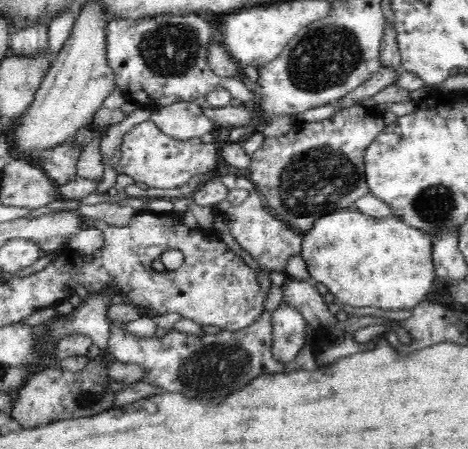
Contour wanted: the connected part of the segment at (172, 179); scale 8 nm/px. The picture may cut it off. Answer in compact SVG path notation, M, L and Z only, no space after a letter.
M152 120L136 124L122 142L122 162L118 168L118 176L130 176L140 184L148 184L150 188L180 188L190 178L198 174L216 172L218 166L218 146L204 144L200 138L190 140L176 140L158 130L158 124Z

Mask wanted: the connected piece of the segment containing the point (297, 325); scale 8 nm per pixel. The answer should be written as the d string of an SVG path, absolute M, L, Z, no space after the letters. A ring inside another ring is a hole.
M282 302L272 316L274 324L274 358L284 364L294 364L300 350L306 346L308 322L298 308L288 302Z

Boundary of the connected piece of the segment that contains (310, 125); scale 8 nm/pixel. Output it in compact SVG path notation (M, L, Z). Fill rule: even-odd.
M360 104L344 110L340 108L340 112L322 122L296 122L294 130L290 130L286 136L266 138L262 148L252 154L250 178L256 184L258 194L264 198L268 210L276 214L278 220L288 222L290 230L308 234L314 228L312 224L322 216L336 210L352 210L358 198L370 194L366 180L366 150L382 134L384 128L386 122L382 112Z

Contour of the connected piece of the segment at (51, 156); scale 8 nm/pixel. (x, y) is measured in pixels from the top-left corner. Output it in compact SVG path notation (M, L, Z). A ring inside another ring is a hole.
M68 140L54 150L38 154L36 164L40 162L46 176L54 180L58 186L66 186L68 182L76 182L80 178L78 176L80 158L82 158L82 150L74 148L74 142Z

